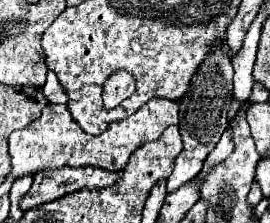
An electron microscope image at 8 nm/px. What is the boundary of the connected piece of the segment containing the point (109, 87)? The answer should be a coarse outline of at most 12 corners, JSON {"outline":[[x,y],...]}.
{"outline":[[129,71],[105,79],[103,105],[117,107],[135,91]]}

